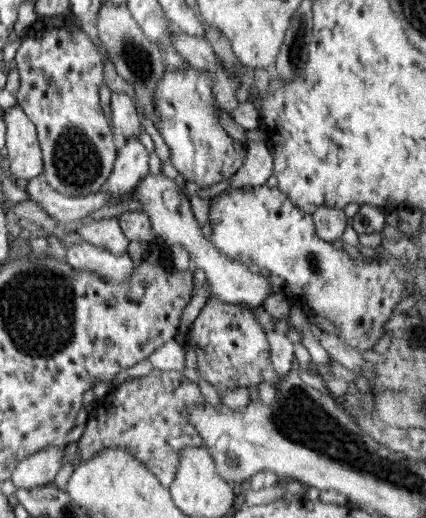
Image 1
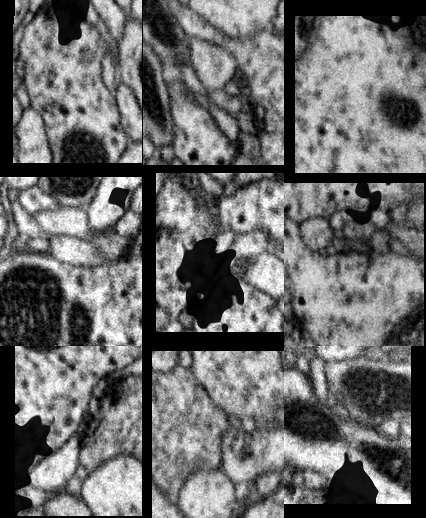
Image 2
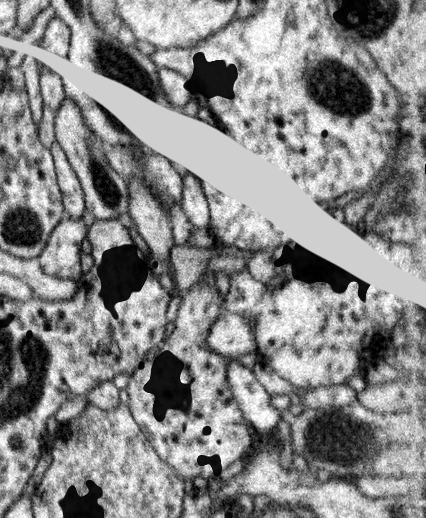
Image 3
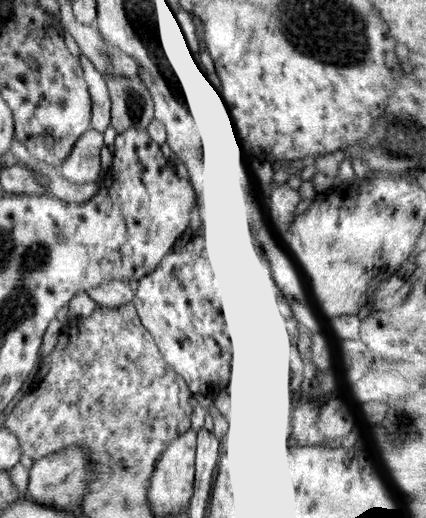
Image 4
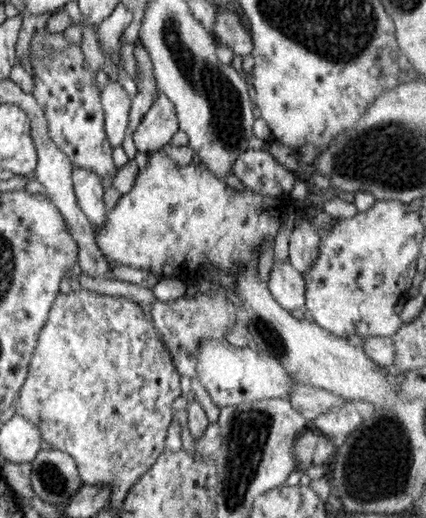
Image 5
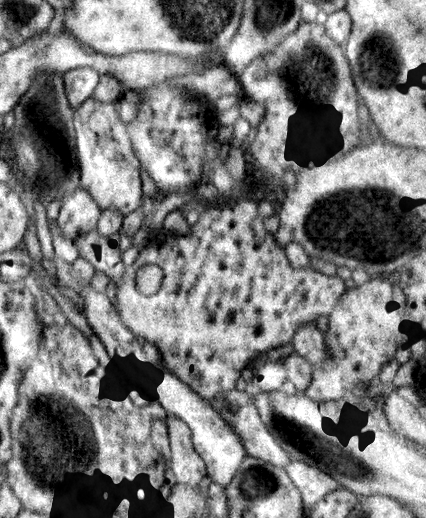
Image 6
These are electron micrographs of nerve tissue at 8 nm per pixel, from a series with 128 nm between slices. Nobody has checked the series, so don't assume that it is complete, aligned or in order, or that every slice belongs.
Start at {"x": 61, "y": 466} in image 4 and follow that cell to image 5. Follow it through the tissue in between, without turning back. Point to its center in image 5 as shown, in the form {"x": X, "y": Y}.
{"x": 56, "y": 479}

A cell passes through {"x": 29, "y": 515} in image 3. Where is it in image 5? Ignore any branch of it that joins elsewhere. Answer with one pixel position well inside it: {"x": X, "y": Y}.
{"x": 19, "y": 441}

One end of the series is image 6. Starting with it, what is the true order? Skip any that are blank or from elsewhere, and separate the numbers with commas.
6, 5, 4, 3, 2, 1

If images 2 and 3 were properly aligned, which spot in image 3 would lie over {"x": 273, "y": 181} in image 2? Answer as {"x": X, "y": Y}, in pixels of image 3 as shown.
{"x": 211, "y": 243}

